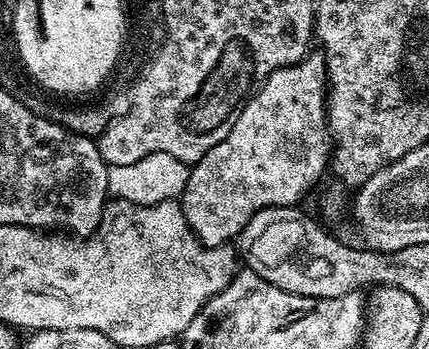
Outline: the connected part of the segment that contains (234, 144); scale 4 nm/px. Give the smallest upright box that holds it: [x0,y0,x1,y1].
[180,52,332,247]

